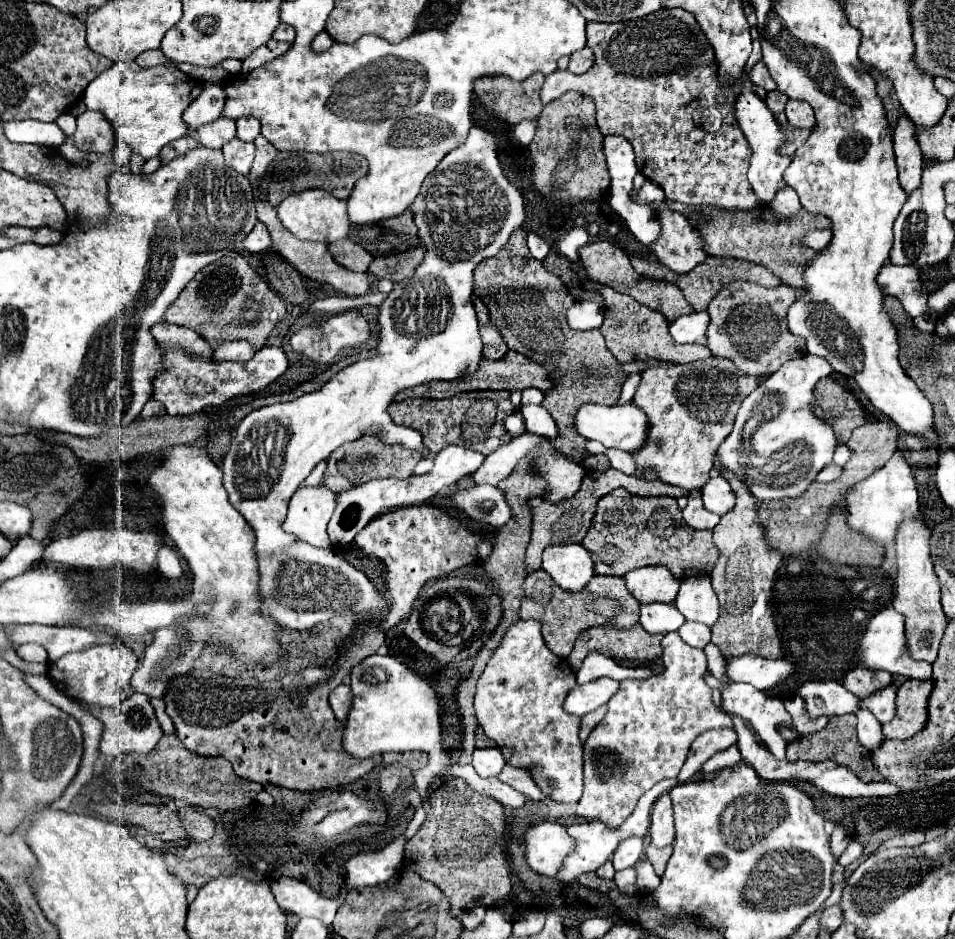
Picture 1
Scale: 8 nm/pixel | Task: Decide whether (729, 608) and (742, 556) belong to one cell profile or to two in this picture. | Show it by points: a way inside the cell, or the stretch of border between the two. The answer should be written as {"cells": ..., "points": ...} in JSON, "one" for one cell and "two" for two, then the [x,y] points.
{"cells":"one","points":[[732,580]]}

